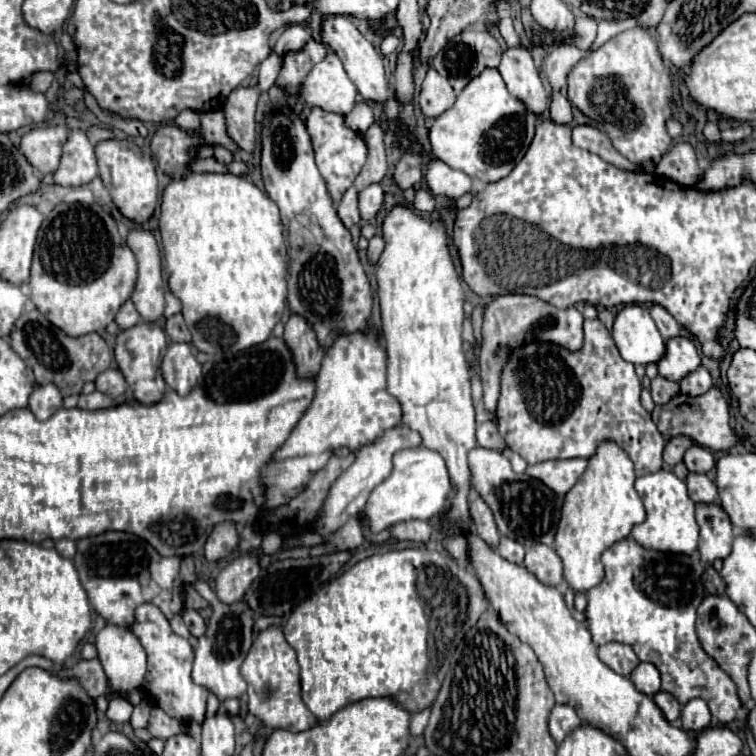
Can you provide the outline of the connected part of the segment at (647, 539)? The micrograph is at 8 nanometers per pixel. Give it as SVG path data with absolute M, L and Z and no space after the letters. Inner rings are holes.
M657 471L643 477L637 477L635 489L643 499L647 519L633 527L631 537L645 545L645 549L657 549L665 553L685 553L691 555L697 551L697 539L699 539L699 527L695 521L695 503L687 495L685 481L679 479L673 471Z

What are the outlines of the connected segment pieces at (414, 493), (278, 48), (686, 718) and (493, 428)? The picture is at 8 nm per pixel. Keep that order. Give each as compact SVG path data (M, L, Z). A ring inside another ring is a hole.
M427 447L405 449L395 455L393 463L395 463L393 473L381 485L377 485L377 489L373 489L369 503L365 507L369 525L375 533L409 519L429 521L431 517L443 511L443 507L453 495L453 483L445 467L445 459L437 451Z
M289 25L289 27L283 31L283 35L277 39L277 43L275 43L275 53L277 53L279 57L283 57L283 55L287 55L287 53L297 53L297 51L301 51L301 49L307 45L309 39L311 39L311 37L309 37L309 33L303 29L303 25Z
M691 699L681 711L681 721L683 721L683 729L701 733L711 723L711 711L703 699Z
M479 425L477 427L477 443L481 447L497 449L497 451L503 451L507 447L505 441L503 441L503 437L499 435L497 425Z

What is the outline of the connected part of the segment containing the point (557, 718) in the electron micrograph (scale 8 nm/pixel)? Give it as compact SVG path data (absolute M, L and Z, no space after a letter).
M555 705L549 715L549 733L559 745L571 731L581 727L581 719L577 717L573 707L567 705Z

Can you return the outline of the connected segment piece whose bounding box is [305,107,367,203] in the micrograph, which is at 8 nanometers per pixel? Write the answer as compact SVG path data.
M317 107L311 109L305 123L307 123L309 135L313 139L317 167L319 167L323 179L327 181L327 189L329 189L331 199L335 203L339 203L343 193L351 187L353 179L359 175L361 167L365 165L365 159L367 159L365 137L361 133L353 133L353 129L349 129L345 125L345 117L341 117L339 113L325 113L323 109L317 109Z

